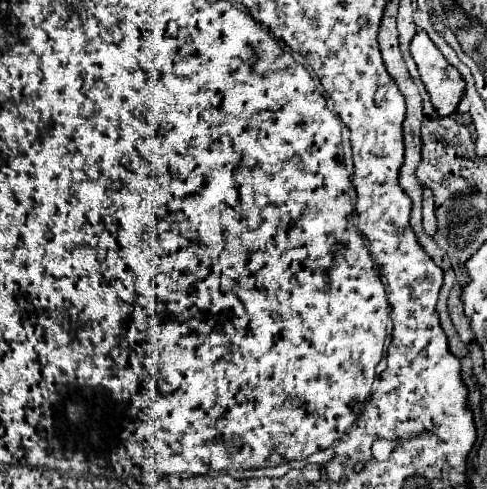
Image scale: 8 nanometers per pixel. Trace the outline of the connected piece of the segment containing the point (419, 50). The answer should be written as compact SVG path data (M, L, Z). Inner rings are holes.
M419 31L413 37L411 55L419 67L421 81L427 87L437 113L443 117L451 115L465 93L463 77L453 65L447 63L425 31Z

